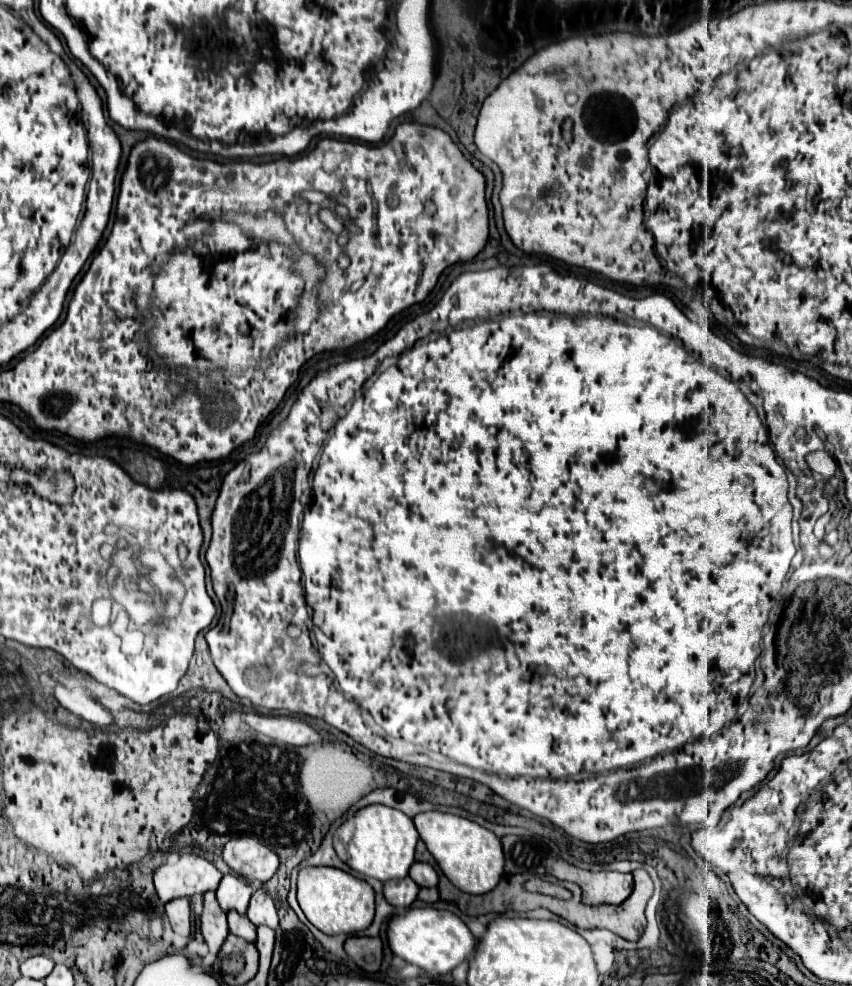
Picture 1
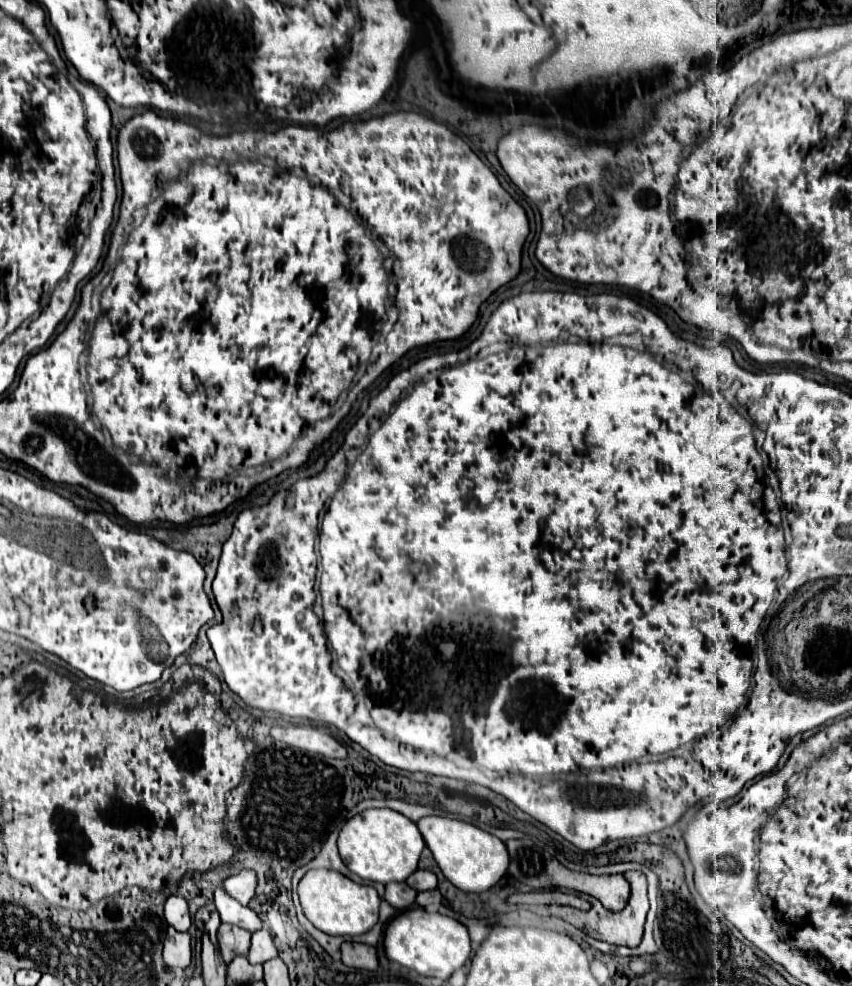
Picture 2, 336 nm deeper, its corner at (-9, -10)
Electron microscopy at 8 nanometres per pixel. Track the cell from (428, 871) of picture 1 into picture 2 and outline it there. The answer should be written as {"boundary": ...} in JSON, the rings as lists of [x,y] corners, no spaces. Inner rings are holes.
{"boundary":[[[416,870],[406,878],[406,884],[418,892],[434,890],[436,888],[436,876],[434,876],[434,872],[428,872],[428,870]]]}

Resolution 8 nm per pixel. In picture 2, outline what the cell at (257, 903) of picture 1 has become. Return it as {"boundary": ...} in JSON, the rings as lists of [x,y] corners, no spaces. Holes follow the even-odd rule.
{"boundary":[[[266,928],[252,934],[252,946],[250,946],[250,952],[248,952],[248,962],[264,964],[264,962],[268,962],[268,960],[272,960],[276,956],[278,956],[278,950],[276,950],[274,940],[268,934]]]}

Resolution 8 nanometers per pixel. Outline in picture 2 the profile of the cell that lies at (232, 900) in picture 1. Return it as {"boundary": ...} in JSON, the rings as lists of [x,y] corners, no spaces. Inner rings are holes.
{"boundary":[[[220,924],[218,930],[218,944],[220,952],[226,964],[230,964],[236,956],[246,956],[250,948],[250,934],[246,930],[240,930],[238,926]]]}

